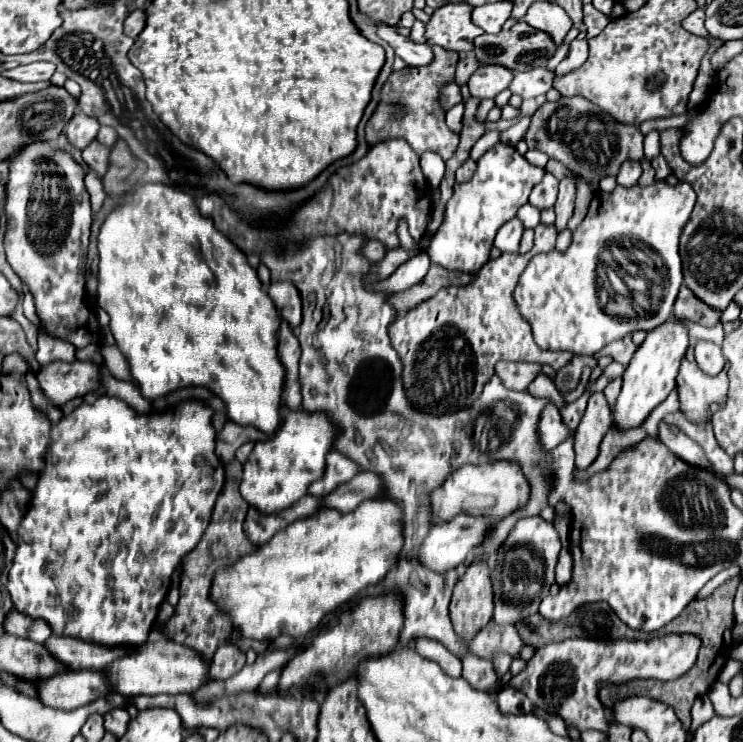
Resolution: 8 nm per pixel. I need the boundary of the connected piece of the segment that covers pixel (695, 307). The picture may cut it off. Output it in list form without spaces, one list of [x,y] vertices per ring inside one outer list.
[[[682,286],[672,314],[676,318],[698,322],[702,326],[714,326],[714,324],[720,322],[722,312],[710,310],[710,306],[706,306],[706,302],[702,302],[700,298],[694,298],[694,292],[690,292],[688,286]]]

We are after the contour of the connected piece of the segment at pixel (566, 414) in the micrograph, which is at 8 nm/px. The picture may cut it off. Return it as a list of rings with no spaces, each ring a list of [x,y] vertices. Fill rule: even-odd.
[[[586,392],[586,394],[582,394],[576,402],[566,404],[566,408],[560,410],[562,420],[566,420],[566,424],[568,424],[570,428],[576,428],[576,420],[582,418],[582,414],[584,414],[584,410],[586,410],[586,402],[588,402],[588,398],[590,398],[590,394]]]

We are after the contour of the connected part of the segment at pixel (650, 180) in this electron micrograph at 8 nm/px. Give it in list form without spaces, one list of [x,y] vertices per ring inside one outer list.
[[[644,156],[642,160],[640,160],[640,164],[642,164],[642,170],[644,170],[644,174],[640,176],[640,186],[650,186],[650,184],[654,184],[654,168],[652,168],[652,164],[650,164],[650,160]]]

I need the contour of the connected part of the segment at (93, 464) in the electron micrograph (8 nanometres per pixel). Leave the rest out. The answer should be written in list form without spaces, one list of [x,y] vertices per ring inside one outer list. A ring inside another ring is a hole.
[[[104,394],[92,404],[78,406],[72,414],[64,416],[56,426],[52,426],[54,442],[50,446],[50,456],[54,458],[54,466],[48,466],[46,472],[40,472],[38,486],[32,494],[30,510],[18,528],[18,550],[14,566],[8,574],[8,592],[12,596],[14,608],[22,614],[30,614],[32,618],[44,618],[58,636],[74,636],[106,646],[134,646],[138,642],[146,642],[148,632],[156,622],[158,608],[170,588],[172,574],[180,558],[200,542],[200,536],[208,526],[216,496],[224,486],[224,466],[222,460],[214,454],[216,432],[212,426],[212,416],[214,410],[200,400],[186,400],[168,412],[140,414],[134,408],[130,408],[124,400]]]

